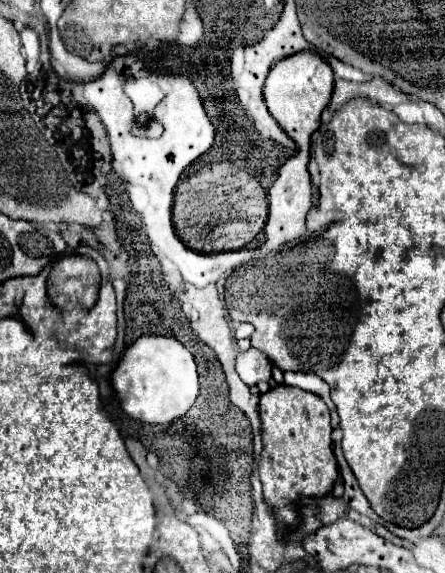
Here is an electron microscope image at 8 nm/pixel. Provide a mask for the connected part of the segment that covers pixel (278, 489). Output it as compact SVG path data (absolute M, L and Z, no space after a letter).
M277 385L261 395L259 417L263 423L263 459L259 465L259 479L263 483L265 501L273 507L275 517L281 523L281 531L285 531L285 527L299 523L299 497L325 497L333 489L333 483L337 479L337 461L331 449L331 417L321 397L289 385Z

